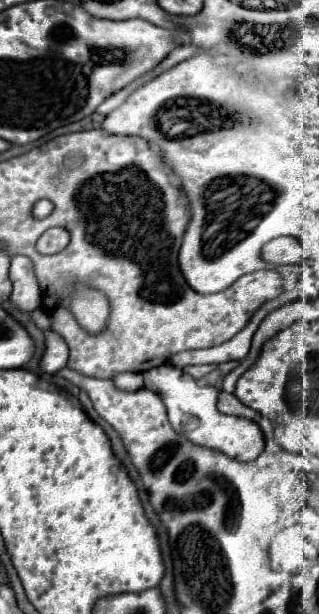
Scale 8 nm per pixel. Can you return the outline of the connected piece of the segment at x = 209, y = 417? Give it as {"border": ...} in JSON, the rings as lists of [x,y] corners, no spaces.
{"border":[[[161,365],[149,369],[143,373],[143,377],[145,377],[145,387],[163,399],[167,411],[173,411],[173,429],[179,431],[179,435],[187,437],[191,443],[217,449],[237,461],[253,461],[263,451],[263,433],[257,427],[257,423],[249,419],[221,415],[217,411],[219,391],[215,387],[197,385],[197,381],[191,375],[183,373],[179,367],[173,365]]]}

